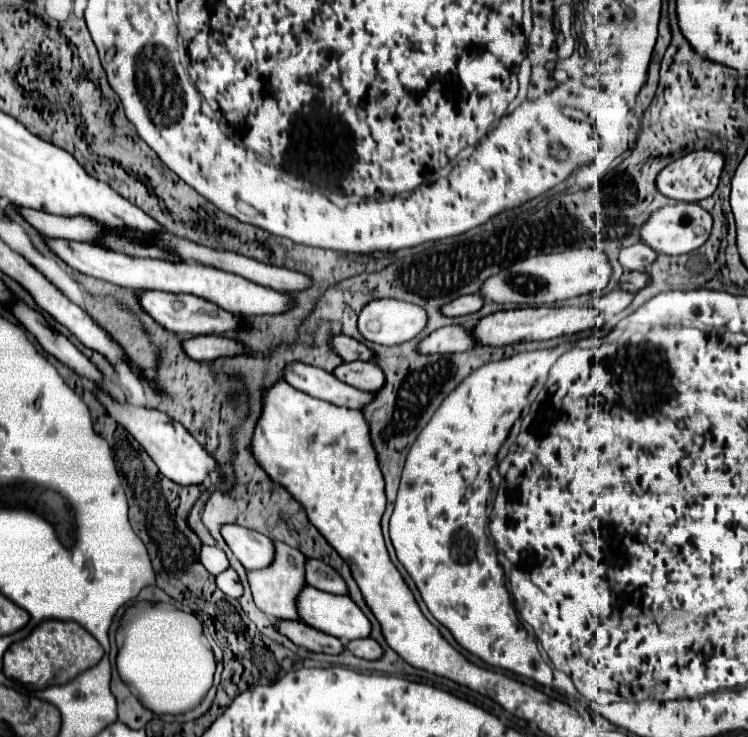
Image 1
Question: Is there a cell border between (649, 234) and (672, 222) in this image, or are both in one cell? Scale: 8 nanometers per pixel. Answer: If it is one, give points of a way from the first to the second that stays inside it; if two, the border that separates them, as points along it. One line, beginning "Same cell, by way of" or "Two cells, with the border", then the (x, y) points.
Same cell, by way of (663, 232)

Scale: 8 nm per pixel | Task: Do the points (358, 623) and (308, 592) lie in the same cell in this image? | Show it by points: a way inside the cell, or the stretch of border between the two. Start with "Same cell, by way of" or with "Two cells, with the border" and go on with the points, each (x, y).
Same cell, by way of (320, 601)

